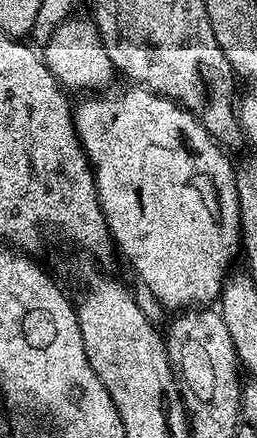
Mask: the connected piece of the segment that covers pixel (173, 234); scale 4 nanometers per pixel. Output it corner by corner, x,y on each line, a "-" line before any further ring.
129,86
126,92
108,91
106,94
93,94
81,105
76,105
73,121
77,127
77,137
81,139
83,150
89,156
89,163
93,165
93,177
97,183
97,197
99,206
105,215
109,227
109,234
118,253
129,259
131,267
137,271
137,276
149,287
149,292
165,308
172,310
189,310
194,306
209,306
220,297
221,286
225,283
226,276
231,271
233,259
238,259
241,246
241,223
239,222
239,198
235,190
234,161
229,161
221,151
222,145
214,140
213,135
186,108
180,108
173,100
166,96
158,96
148,88

